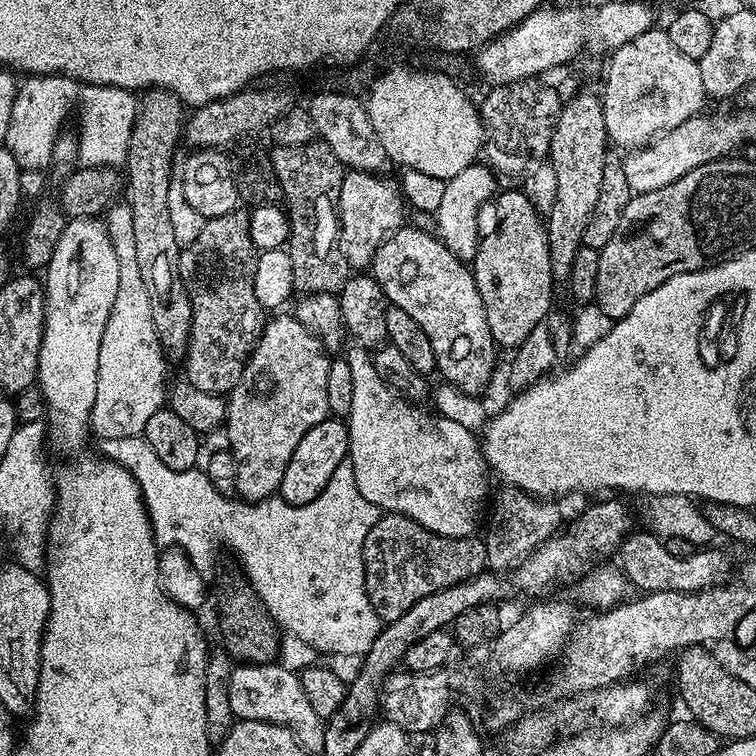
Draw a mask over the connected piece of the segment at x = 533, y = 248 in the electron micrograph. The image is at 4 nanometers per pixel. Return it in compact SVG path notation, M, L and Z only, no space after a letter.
M523 190L501 191L495 197L496 225L485 240L476 245L470 271L484 303L486 322L497 345L515 349L534 326L553 311L552 255L548 245L548 229Z

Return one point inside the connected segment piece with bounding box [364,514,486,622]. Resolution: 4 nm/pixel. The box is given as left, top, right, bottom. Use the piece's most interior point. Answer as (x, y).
(393, 581)

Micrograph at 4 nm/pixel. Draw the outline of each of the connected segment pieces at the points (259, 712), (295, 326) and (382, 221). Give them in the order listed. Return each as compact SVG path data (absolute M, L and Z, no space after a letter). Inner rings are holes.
M241 663L233 667L228 679L228 693L233 717L282 724L293 732L309 754L319 754L322 750L325 721L314 714L306 694L302 694L299 675L291 667L280 667L276 663Z
M295 315L276 316L265 323L261 333L256 338L256 343L252 345L250 355L247 357L243 366L243 375L240 380L227 393L227 419L226 433L229 436L228 447L233 454L236 463L236 492L239 499L255 502L257 500L266 500L275 497L280 491L280 483L282 482L282 474L286 474L286 466L290 462L290 454L294 454L294 446L298 446L298 442L302 442L302 438L306 438L306 430L314 430L314 426L318 426L318 422L329 419L328 411L328 365L330 363L329 353L324 345L318 341L315 336L304 328L300 321L296 320Z
M349 171L341 182L339 205L339 235L341 248L349 266L354 270L369 267L378 246L397 228L405 223L405 201L395 183L383 180L383 175L374 172Z

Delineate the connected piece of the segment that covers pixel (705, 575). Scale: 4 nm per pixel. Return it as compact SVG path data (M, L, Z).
M633 531L623 540L618 549L619 567L627 576L629 585L641 588L640 592L700 592L714 583L728 570L728 560L720 552L697 550L688 557L675 557L664 548L664 541L651 531Z

